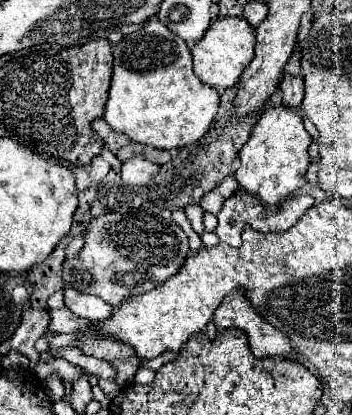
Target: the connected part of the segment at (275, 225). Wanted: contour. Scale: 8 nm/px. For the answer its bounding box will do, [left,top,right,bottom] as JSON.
[216,190,314,248]

